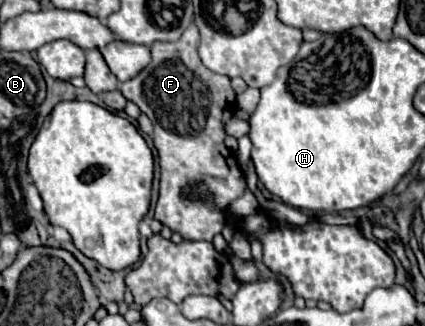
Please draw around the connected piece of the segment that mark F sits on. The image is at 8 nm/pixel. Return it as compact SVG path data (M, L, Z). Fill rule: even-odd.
M191 23L179 41L175 43L153 43L151 45L151 63L131 81L121 83L121 93L125 99L133 101L153 123L153 143L159 153L159 167L161 167L161 187L159 187L159 201L155 207L155 219L161 225L167 225L173 233L179 233L185 241L213 241L217 233L223 229L223 211L231 201L243 195L247 183L239 163L235 161L233 151L229 151L223 143L225 139L225 119L233 115L235 109L235 91L231 89L231 81L225 75L211 73L197 55L199 47L199 29ZM187 183L201 183L201 191L207 195L201 201L187 203L181 197L181 189Z

